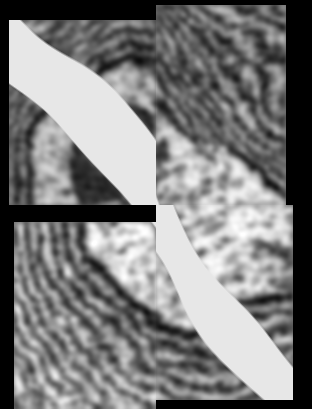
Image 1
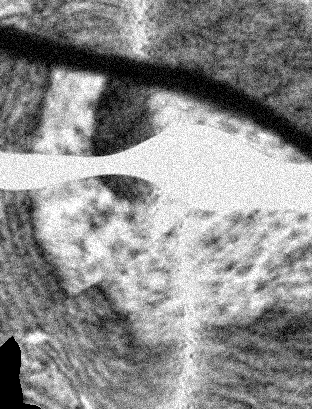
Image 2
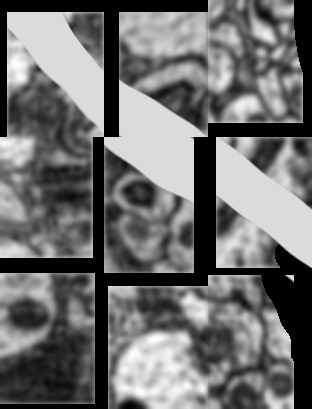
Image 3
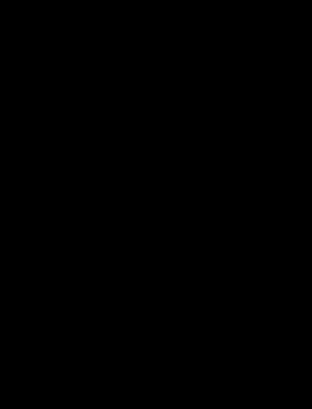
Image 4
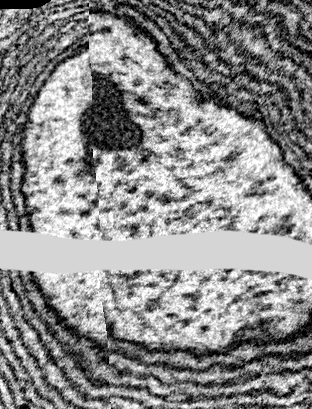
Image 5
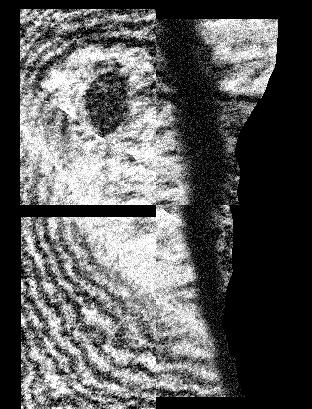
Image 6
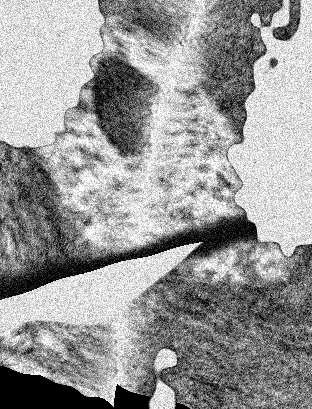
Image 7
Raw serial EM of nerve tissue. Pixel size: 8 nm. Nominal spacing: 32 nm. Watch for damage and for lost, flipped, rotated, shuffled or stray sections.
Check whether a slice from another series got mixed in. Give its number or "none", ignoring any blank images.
3

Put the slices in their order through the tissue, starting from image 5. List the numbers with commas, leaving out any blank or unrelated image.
5, 2, 7, 1, 6

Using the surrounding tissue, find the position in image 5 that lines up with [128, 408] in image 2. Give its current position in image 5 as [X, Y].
[124, 396]

